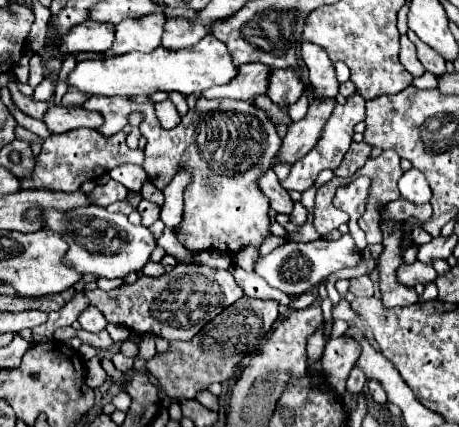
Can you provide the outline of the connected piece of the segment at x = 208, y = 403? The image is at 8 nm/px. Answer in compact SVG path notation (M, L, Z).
M209 390L199 392L199 394L195 396L195 400L201 402L201 404L203 404L205 408L209 408L209 410L219 410L219 400L217 400L217 396L213 396Z

